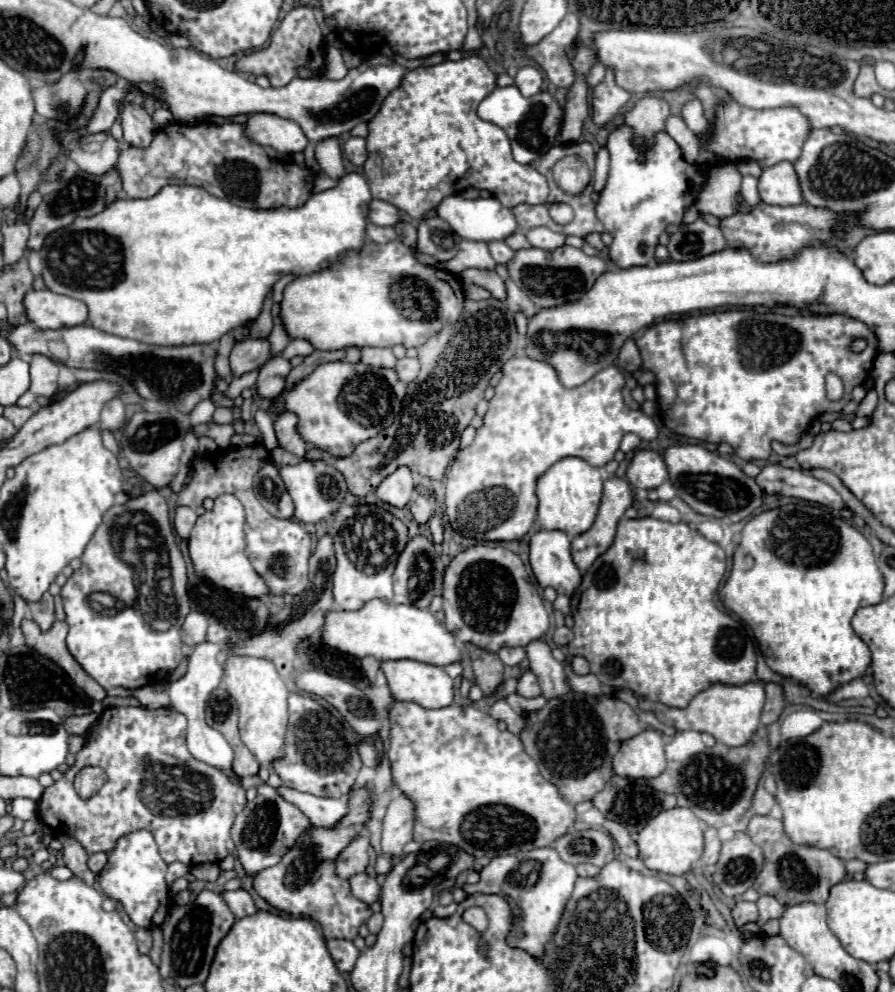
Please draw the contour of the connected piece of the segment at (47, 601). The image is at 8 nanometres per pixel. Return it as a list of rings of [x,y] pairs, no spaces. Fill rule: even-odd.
[[[46,591],[44,597],[38,601],[38,603],[28,603],[30,607],[30,613],[32,613],[32,619],[42,627],[42,629],[48,629],[54,621],[54,601],[52,601],[52,595]]]

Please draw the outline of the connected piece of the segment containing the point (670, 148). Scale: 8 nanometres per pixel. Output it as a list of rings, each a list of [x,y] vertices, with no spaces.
[[[626,125],[610,133],[606,149],[610,153],[610,171],[596,205],[596,215],[614,237],[608,255],[620,269],[648,265],[654,259],[660,233],[670,223],[682,223],[684,209],[698,197],[708,167],[686,163],[680,147],[664,131],[656,135],[656,145],[644,153],[644,161],[638,161],[640,151],[632,145],[632,131]]]

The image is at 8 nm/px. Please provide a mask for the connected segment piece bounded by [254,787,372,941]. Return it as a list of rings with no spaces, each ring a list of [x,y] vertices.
[[[352,789],[348,793],[348,813],[334,827],[310,825],[296,839],[294,847],[280,859],[280,863],[256,873],[256,893],[284,913],[316,919],[322,925],[326,939],[356,939],[358,927],[368,921],[372,911],[368,903],[352,895],[348,879],[340,879],[336,875],[336,857],[350,845],[354,837],[362,835],[362,829],[370,819],[370,807],[370,789]]]

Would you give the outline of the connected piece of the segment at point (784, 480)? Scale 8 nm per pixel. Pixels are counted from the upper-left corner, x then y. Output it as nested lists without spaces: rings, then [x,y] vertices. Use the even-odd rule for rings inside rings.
[[[776,463],[762,465],[754,477],[764,495],[786,495],[804,501],[814,501],[832,509],[846,509],[842,497],[824,481],[812,477],[804,469],[790,469]]]

